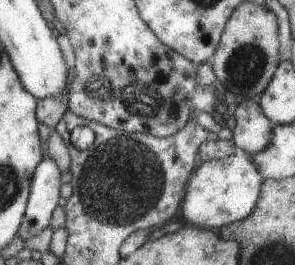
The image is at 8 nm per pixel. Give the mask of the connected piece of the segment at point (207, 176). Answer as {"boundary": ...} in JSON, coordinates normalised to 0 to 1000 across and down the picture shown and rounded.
{"boundary":[[[810,562],[790,585],[681,611],[641,664],[607,826],[627,826],[641,849],[736,872],[854,800],[881,743],[888,683],[878,630],[837,577]]]}

